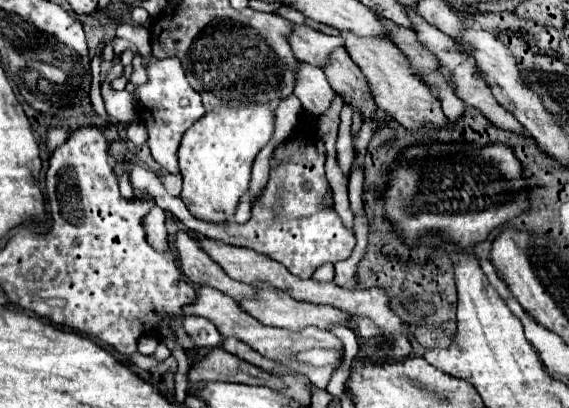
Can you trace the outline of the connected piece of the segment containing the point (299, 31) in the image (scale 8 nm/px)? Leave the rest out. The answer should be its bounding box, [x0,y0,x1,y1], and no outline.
[289,24,343,66]

